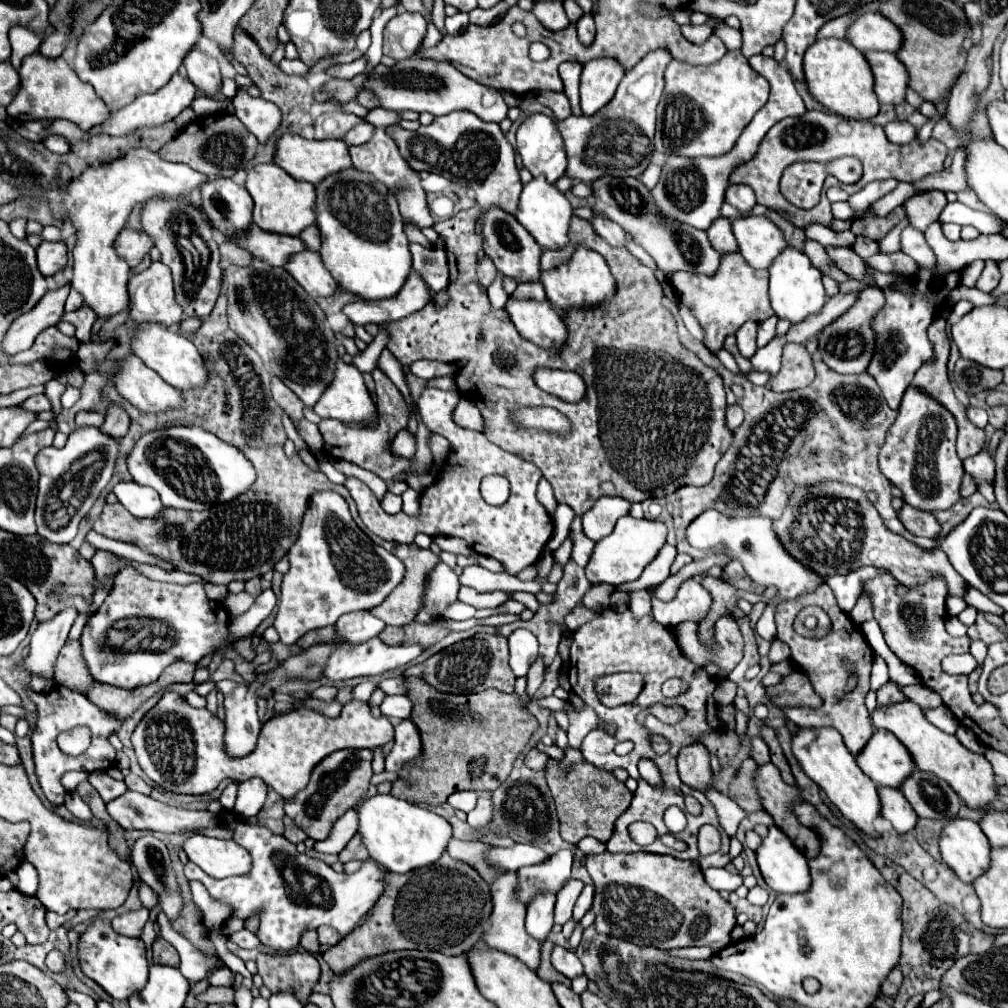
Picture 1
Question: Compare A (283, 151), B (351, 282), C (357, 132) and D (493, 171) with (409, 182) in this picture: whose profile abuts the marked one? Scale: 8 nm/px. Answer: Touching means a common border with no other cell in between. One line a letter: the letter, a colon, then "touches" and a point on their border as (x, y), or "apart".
A: touches (350, 156)
B: touches (384, 187)
C: touches (364, 142)
D: touches (399, 151)

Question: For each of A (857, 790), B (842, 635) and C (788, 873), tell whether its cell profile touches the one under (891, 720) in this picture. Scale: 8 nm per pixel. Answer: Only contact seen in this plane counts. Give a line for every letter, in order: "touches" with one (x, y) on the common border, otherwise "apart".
A: apart
B: touches (872, 721)
C: apart

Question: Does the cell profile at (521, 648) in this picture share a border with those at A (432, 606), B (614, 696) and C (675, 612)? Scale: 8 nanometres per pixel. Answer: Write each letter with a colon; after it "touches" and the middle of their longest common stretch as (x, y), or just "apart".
A: apart
B: apart
C: apart

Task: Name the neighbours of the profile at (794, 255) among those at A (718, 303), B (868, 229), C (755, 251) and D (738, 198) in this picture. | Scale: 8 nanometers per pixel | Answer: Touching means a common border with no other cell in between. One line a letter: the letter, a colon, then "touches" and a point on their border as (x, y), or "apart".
A: touches (768, 294)
B: apart
C: touches (776, 256)
D: apart

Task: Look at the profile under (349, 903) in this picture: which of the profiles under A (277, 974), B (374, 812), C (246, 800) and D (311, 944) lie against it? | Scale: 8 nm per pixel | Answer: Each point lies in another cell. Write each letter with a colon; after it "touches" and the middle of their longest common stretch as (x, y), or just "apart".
A: touches (290, 951)
B: touches (380, 863)
C: touches (234, 804)
D: touches (301, 935)

